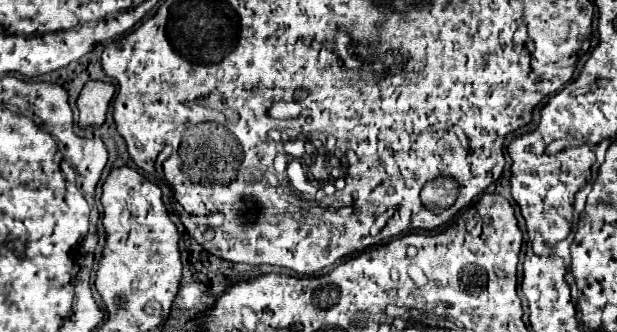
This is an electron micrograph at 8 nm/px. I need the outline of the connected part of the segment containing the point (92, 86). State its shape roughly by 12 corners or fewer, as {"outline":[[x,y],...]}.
{"outline":[[88,80],[76,100],[82,126],[100,126],[114,86]]}

